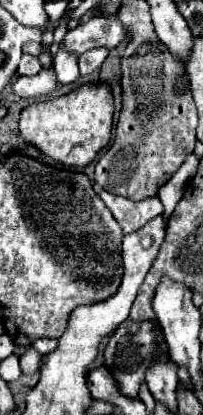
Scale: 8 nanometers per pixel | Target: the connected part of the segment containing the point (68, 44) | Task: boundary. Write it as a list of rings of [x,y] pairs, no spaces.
[[[94,17],[88,23],[80,23],[70,29],[60,41],[62,49],[82,55],[94,47],[114,49],[126,36],[123,24],[116,17]]]

